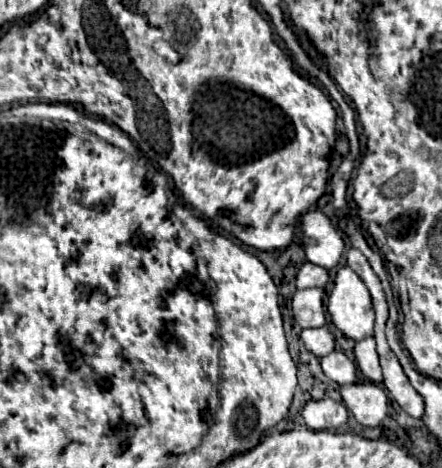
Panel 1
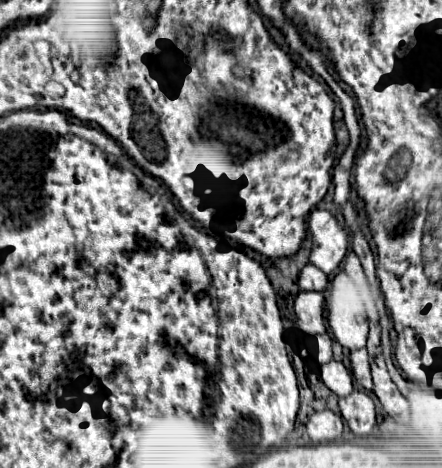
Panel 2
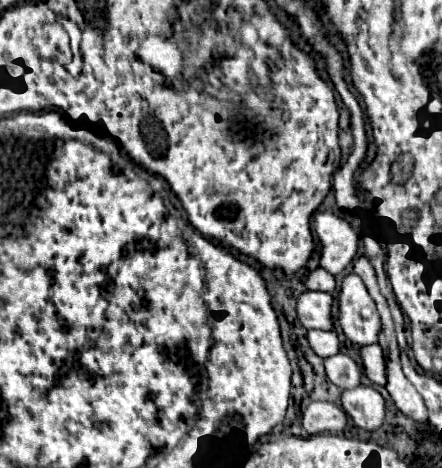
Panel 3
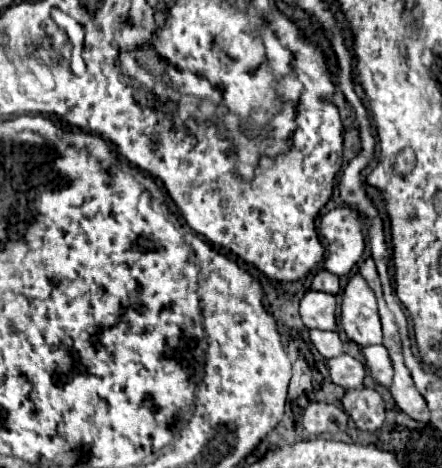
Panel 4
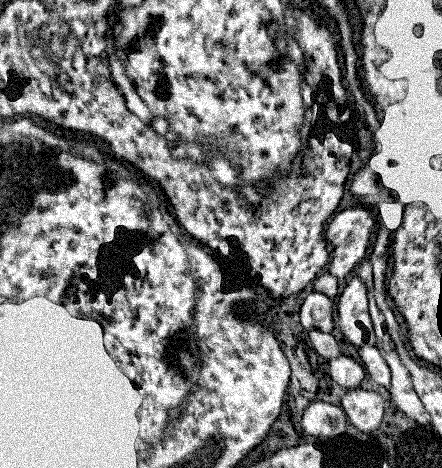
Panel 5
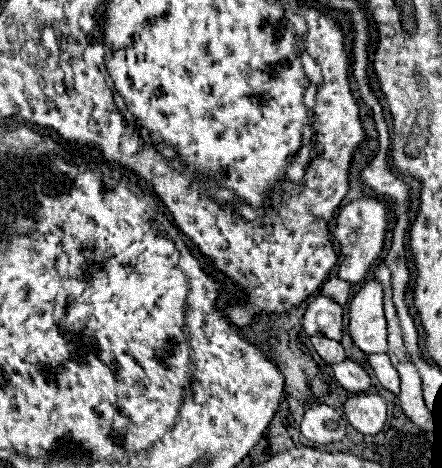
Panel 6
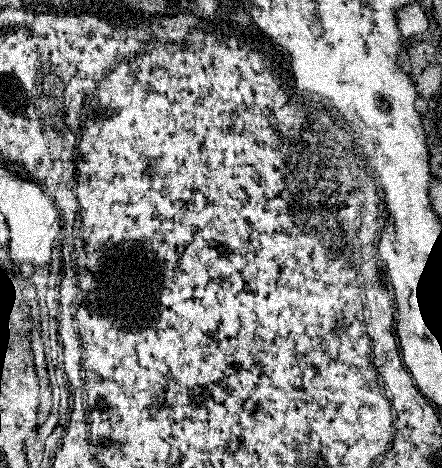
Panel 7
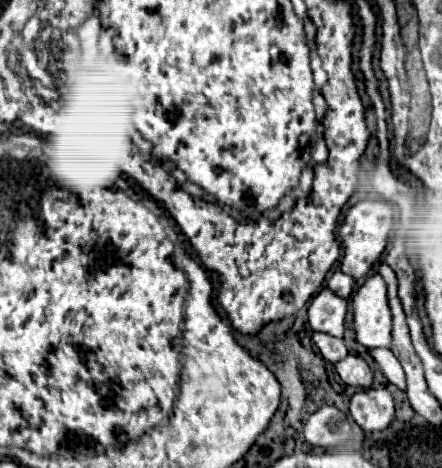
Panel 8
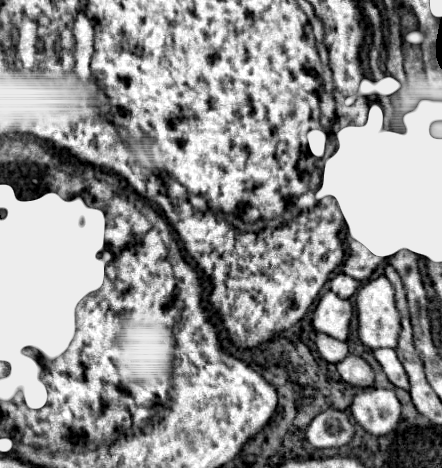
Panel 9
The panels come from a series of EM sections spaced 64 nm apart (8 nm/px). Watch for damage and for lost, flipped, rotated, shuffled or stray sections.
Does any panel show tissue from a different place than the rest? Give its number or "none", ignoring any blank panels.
7

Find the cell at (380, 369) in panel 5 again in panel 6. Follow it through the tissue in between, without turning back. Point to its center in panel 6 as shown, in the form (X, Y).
(387, 376)

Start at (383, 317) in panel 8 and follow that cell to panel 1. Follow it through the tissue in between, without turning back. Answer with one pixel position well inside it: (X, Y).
(348, 302)

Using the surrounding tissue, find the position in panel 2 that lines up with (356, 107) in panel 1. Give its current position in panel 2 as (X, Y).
(350, 97)

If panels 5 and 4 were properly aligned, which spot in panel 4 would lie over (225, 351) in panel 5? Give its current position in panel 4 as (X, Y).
(225, 349)

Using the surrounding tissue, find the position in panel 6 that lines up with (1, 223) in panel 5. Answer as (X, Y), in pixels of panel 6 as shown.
(6, 230)

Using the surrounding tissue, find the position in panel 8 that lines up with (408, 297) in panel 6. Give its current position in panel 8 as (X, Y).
(406, 292)

